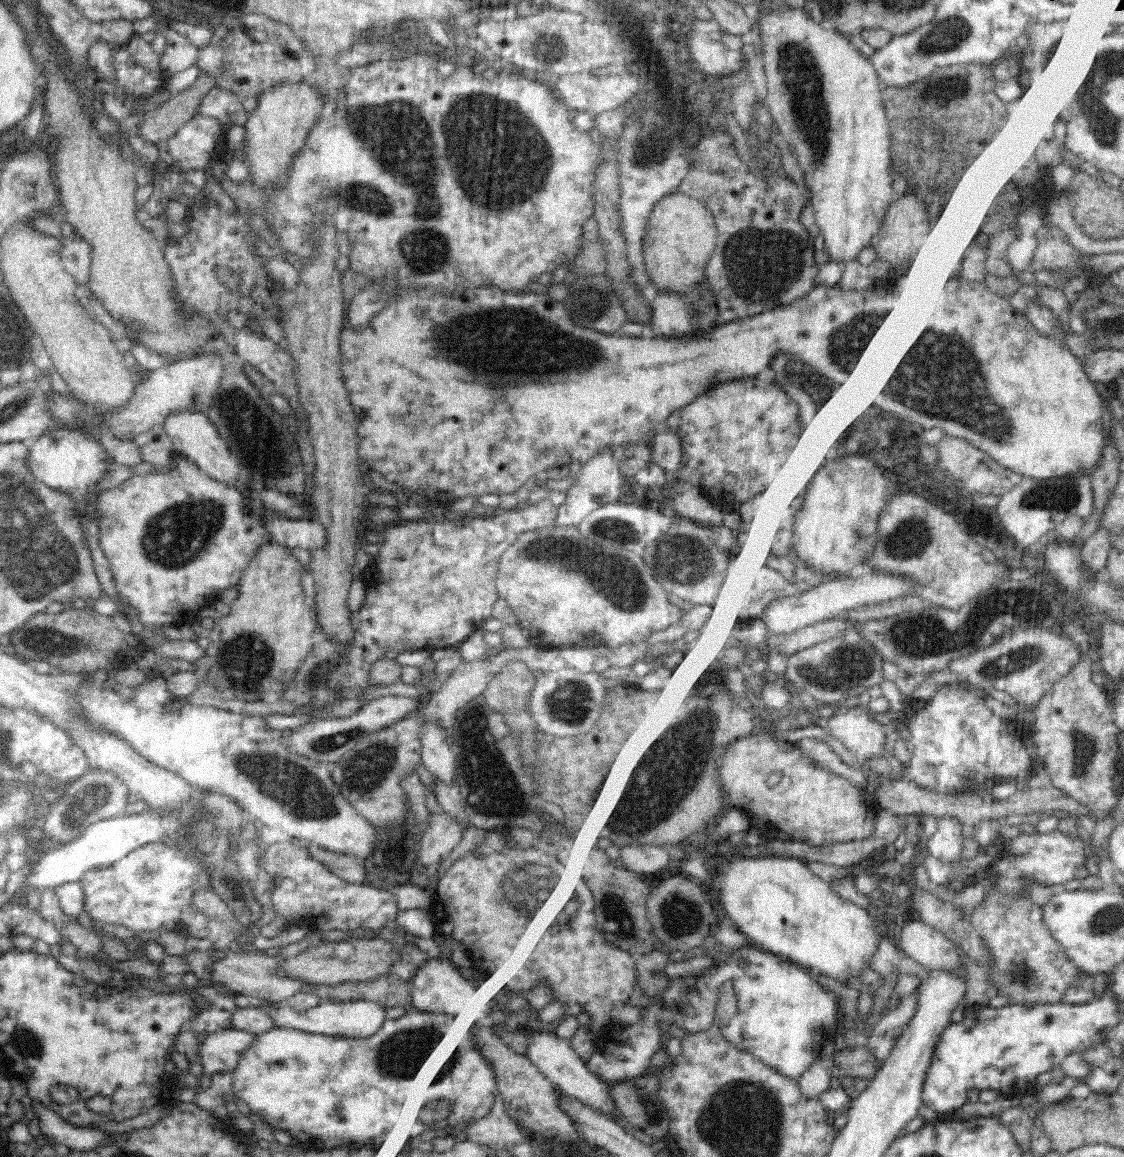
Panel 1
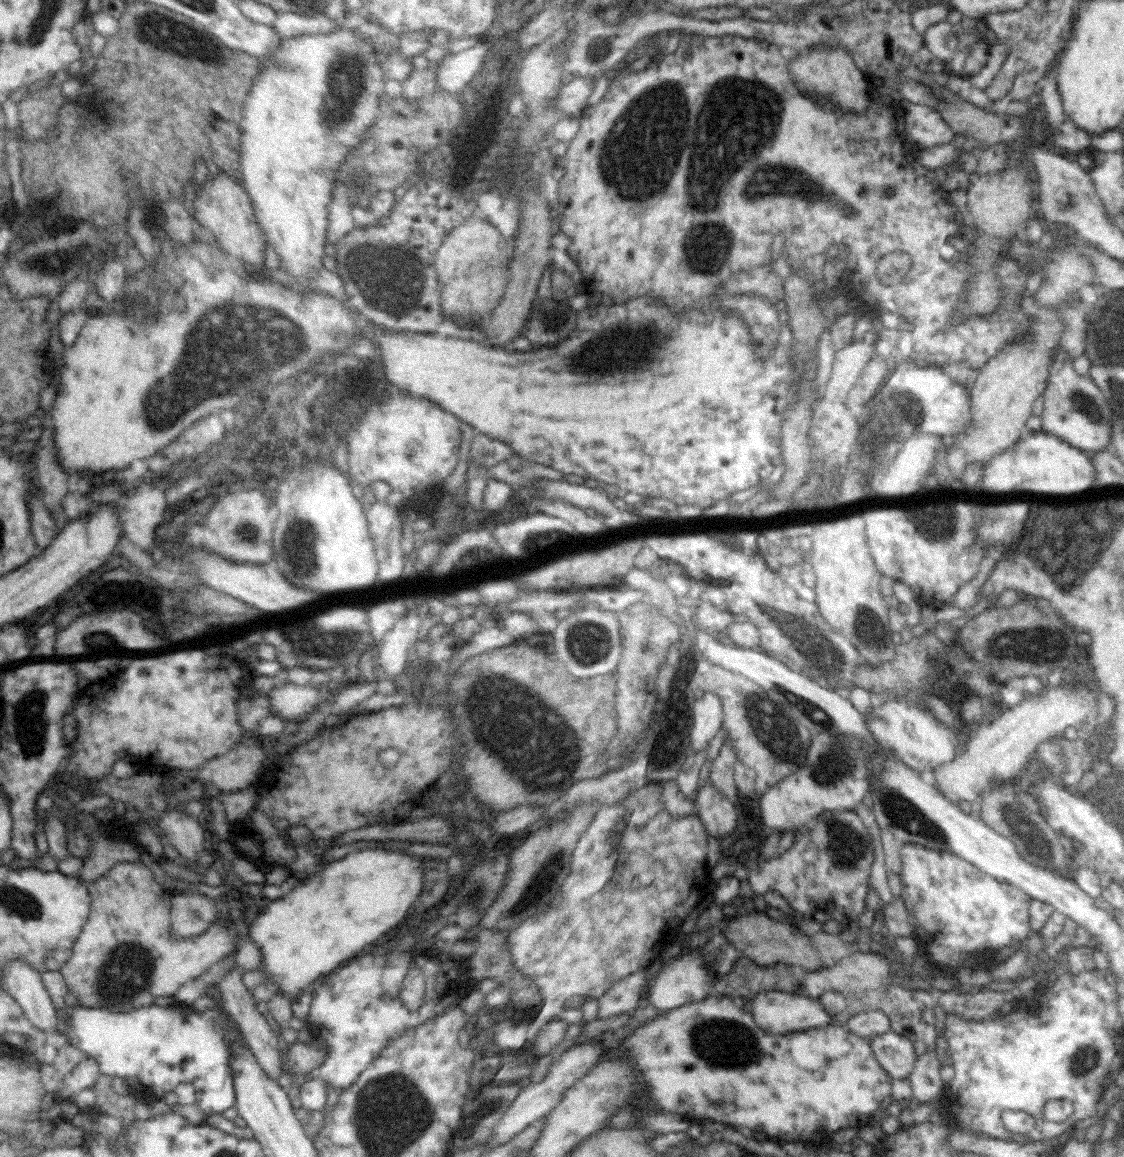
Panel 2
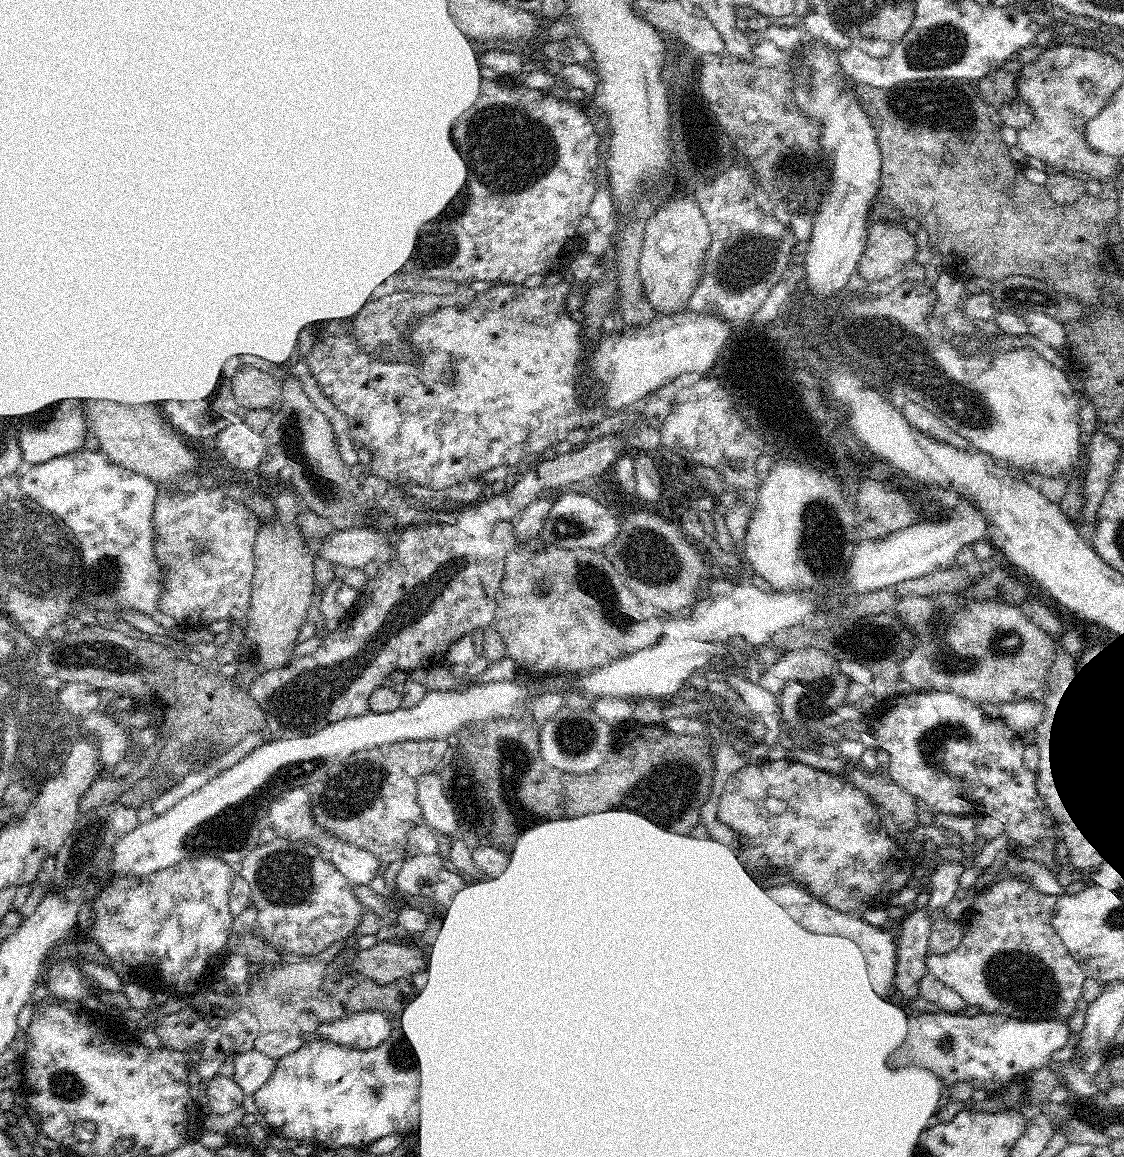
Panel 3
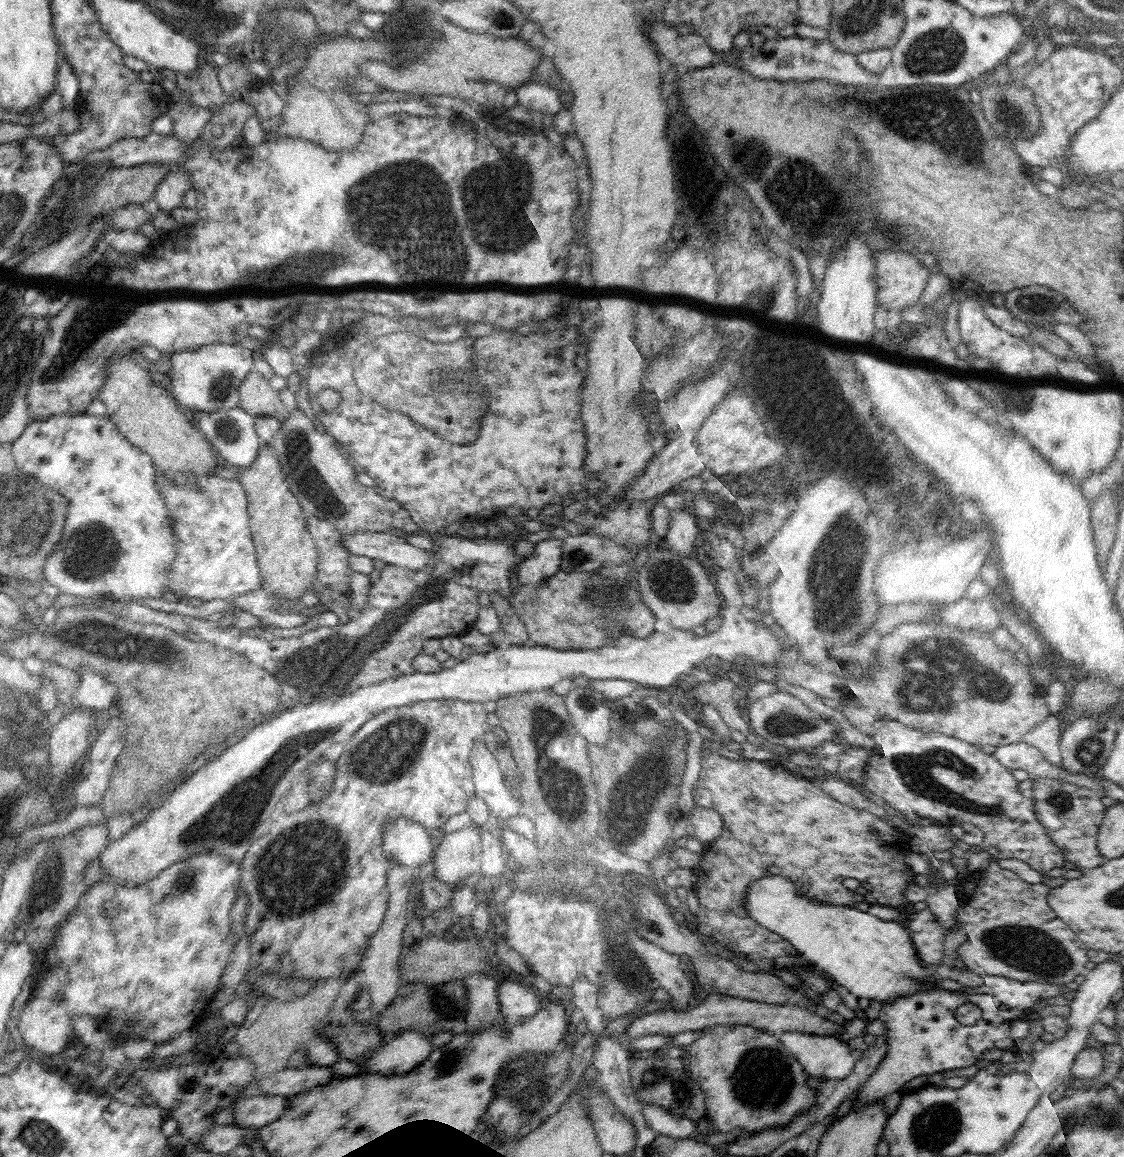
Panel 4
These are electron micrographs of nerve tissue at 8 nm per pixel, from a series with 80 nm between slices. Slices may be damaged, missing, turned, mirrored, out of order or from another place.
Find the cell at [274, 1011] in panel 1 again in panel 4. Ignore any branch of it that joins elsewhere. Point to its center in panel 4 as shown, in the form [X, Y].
[404, 1052]

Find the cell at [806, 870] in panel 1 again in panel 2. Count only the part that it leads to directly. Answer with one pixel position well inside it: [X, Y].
[347, 907]

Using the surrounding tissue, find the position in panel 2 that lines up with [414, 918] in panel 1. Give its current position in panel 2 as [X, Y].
[731, 888]

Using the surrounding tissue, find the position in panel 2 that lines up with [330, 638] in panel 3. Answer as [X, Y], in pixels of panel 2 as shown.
[791, 591]

